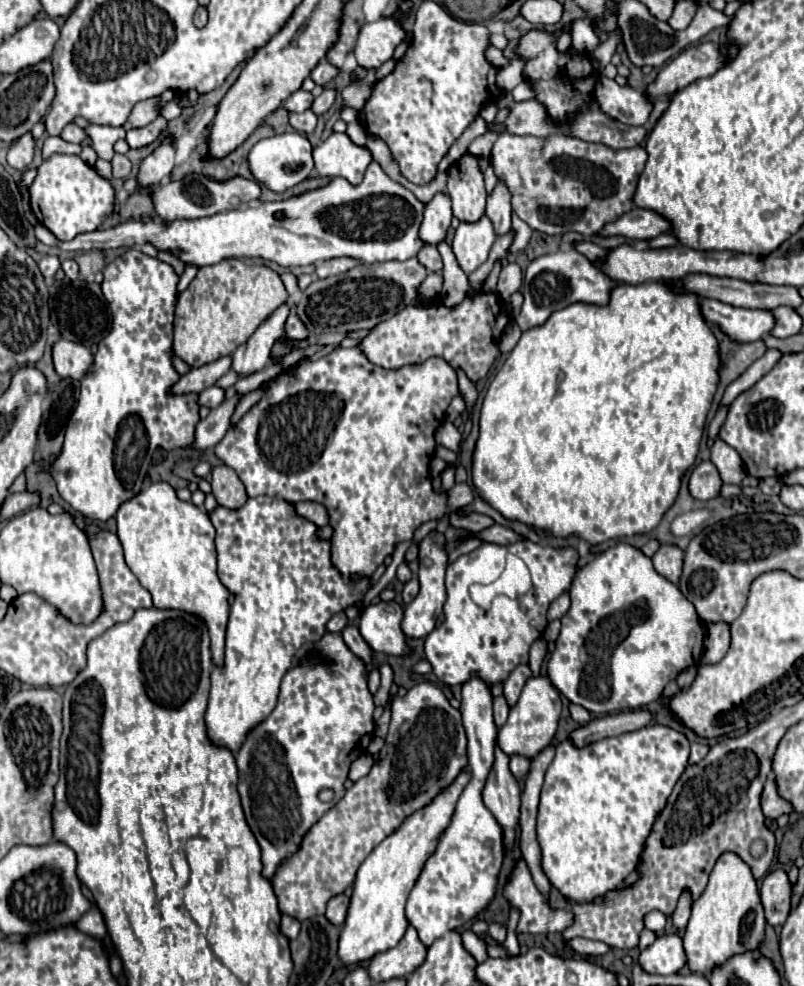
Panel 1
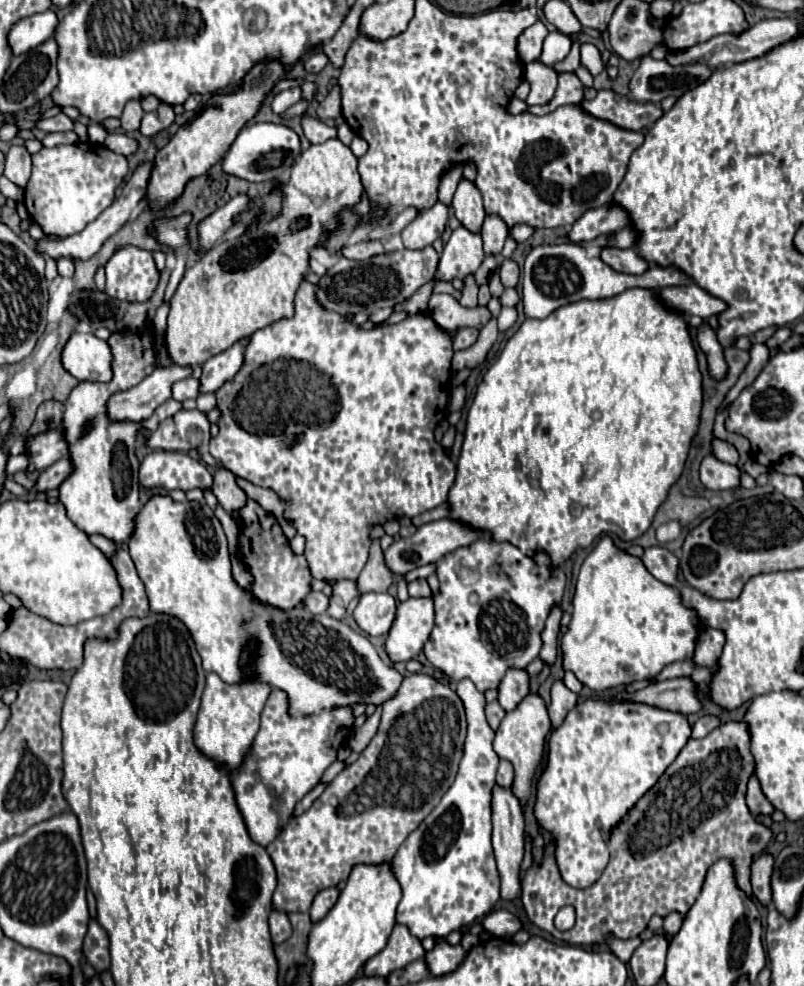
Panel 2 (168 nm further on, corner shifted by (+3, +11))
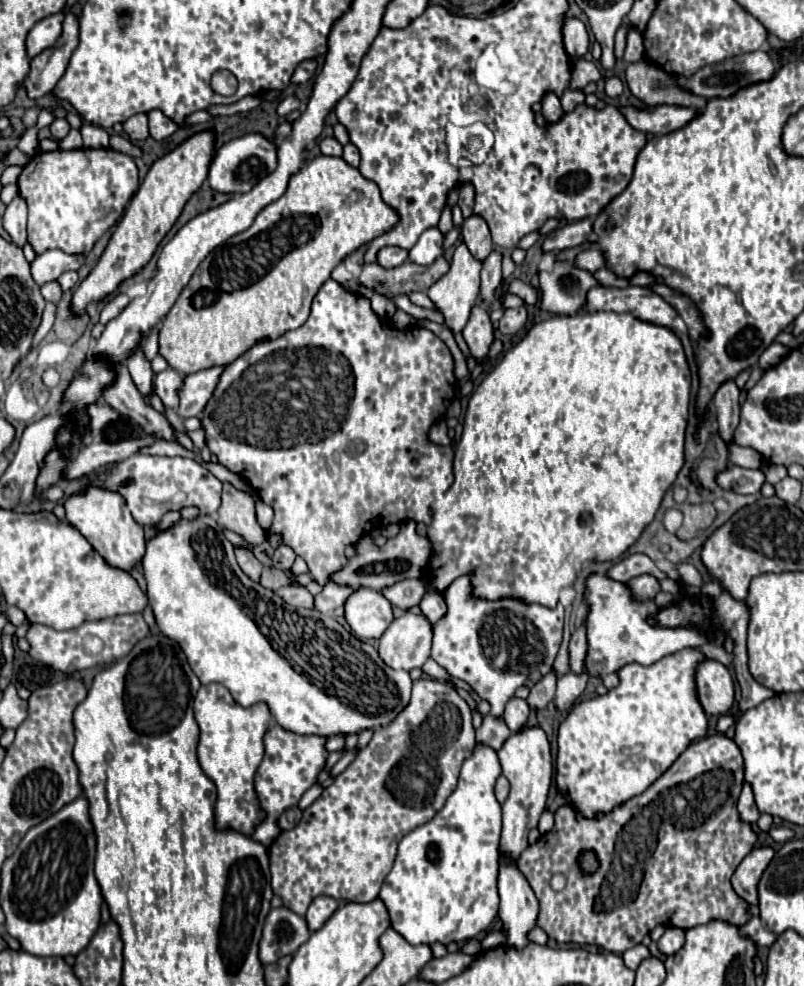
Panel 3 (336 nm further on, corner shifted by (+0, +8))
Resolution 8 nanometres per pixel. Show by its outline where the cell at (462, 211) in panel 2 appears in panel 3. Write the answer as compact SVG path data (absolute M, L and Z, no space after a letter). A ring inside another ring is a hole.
M470 215L464 219L462 241L468 245L470 253L480 261L484 261L486 255L494 249L494 243L490 239L490 229L480 215Z

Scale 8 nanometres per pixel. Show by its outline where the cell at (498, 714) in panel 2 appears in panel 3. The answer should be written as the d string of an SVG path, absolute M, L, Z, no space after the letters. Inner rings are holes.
M484 715L482 725L476 731L476 741L478 743L486 743L486 745L490 745L498 751L498 747L502 747L502 743L508 737L510 737L510 729L508 729L504 719L494 717L494 715Z

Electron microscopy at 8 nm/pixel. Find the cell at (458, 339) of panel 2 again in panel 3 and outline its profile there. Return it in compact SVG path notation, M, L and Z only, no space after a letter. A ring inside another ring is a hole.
M460 243L456 249L454 249L454 255L452 255L452 261L450 261L450 269L446 275L442 275L430 289L428 289L428 297L434 301L434 305L440 309L440 313L444 315L446 323L450 323L452 331L462 331L466 321L468 321L468 315L470 315L470 309L472 305L476 303L478 299L478 293L480 293L480 269L482 269L482 263L468 251L466 243Z

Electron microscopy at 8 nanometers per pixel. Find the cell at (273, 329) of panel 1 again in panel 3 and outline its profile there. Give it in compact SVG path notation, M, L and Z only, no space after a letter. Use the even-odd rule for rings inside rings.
M224 365L220 367L210 367L198 373L192 373L184 379L184 387L182 387L182 399L180 399L180 407L178 413L180 417L192 417L192 415L200 415L206 407L206 403L210 401L210 395L214 393L218 379L224 371Z

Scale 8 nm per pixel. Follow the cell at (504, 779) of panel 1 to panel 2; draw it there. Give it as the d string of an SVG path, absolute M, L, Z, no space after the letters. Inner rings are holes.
M493 788L493 852L501 878L501 898L517 900L521 896L521 862L523 862L523 812L511 788Z

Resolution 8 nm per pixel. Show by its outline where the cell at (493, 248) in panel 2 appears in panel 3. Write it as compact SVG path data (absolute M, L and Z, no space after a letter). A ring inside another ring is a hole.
M494 249L482 263L482 285L480 285L480 299L486 307L492 305L496 289L502 281L502 251Z

